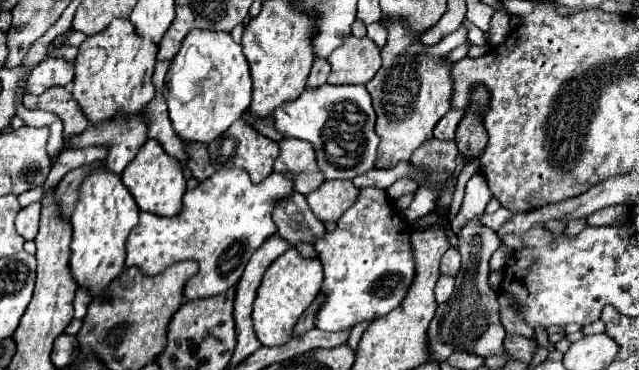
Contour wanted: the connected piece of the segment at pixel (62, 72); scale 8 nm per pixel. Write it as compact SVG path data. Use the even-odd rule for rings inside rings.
M47 57L31 71L27 91L31 95L41 95L49 87L71 83L71 79L73 79L73 63L69 63L63 57Z

